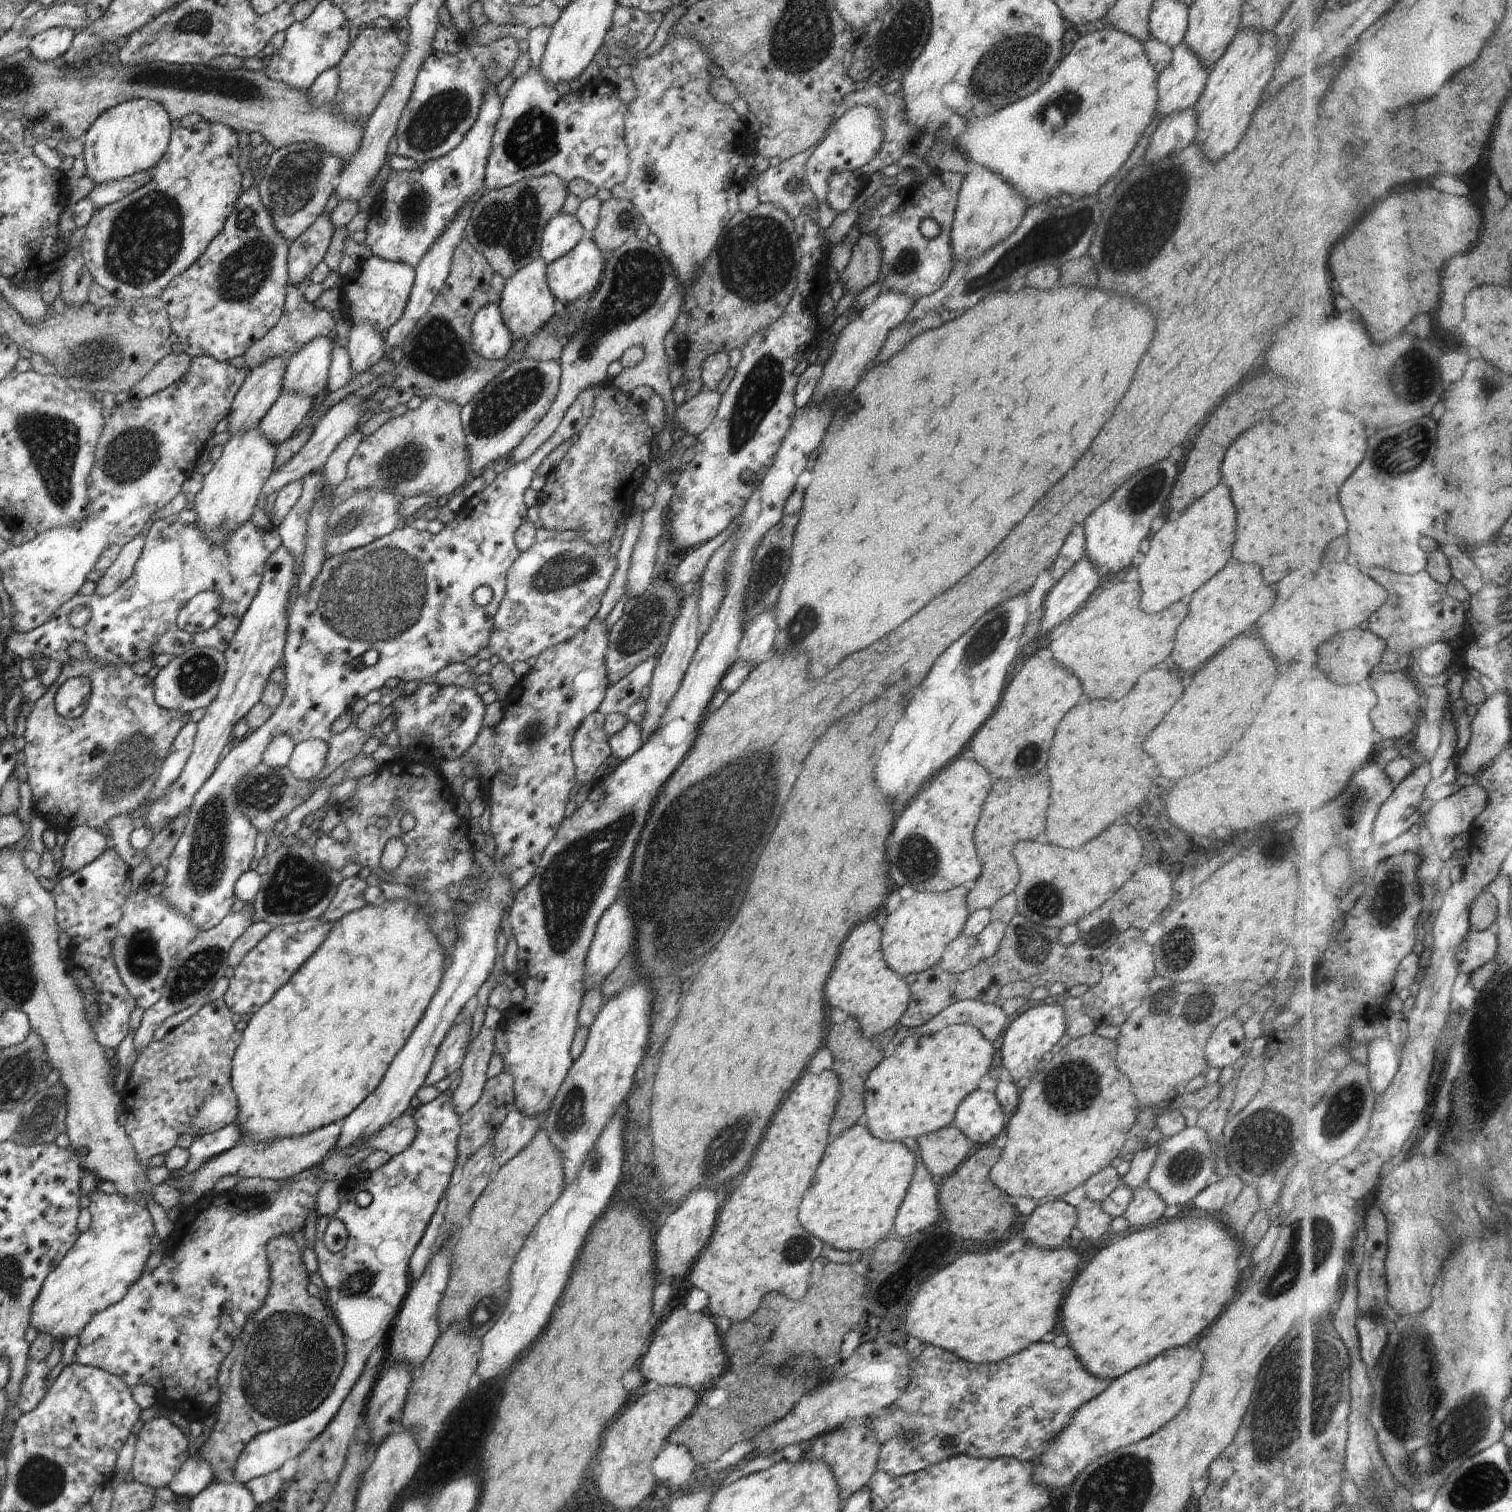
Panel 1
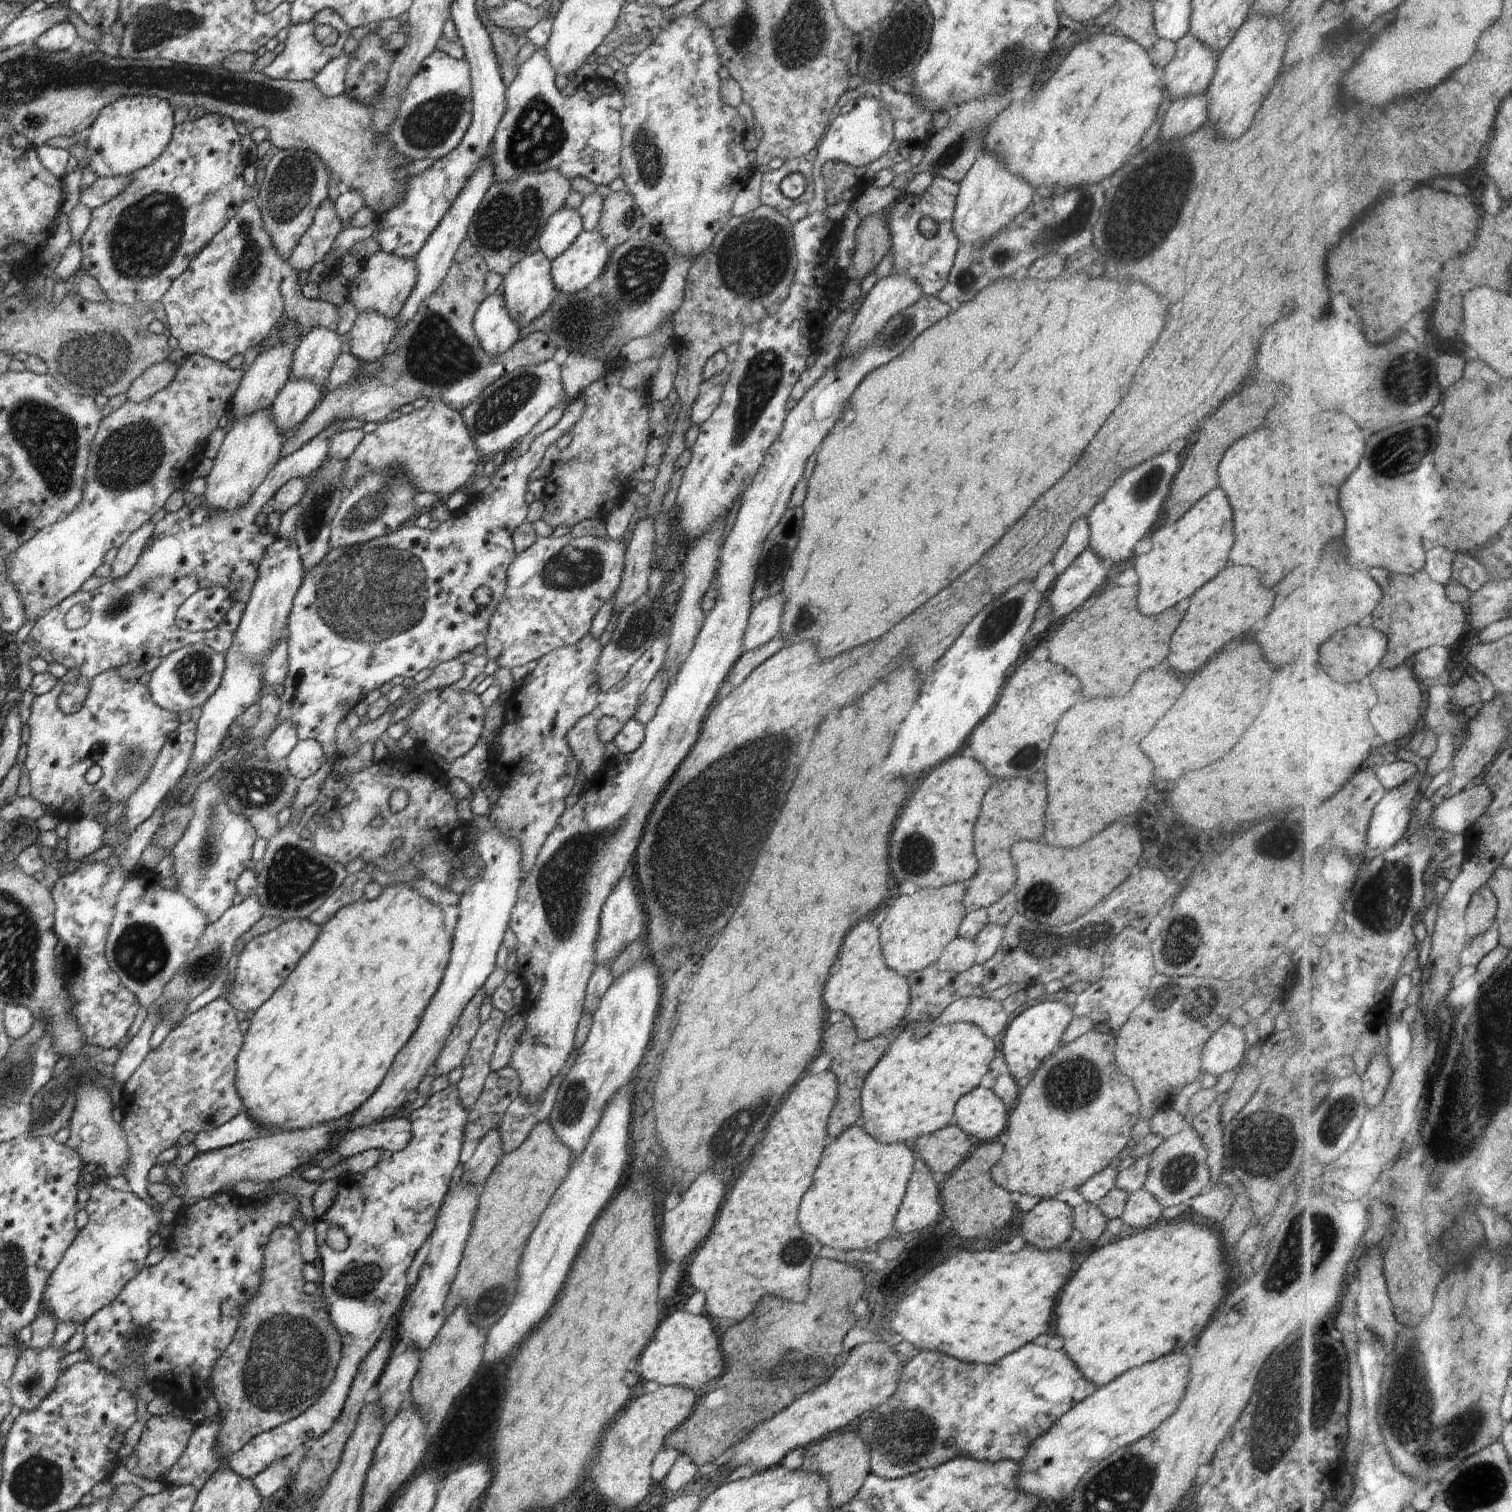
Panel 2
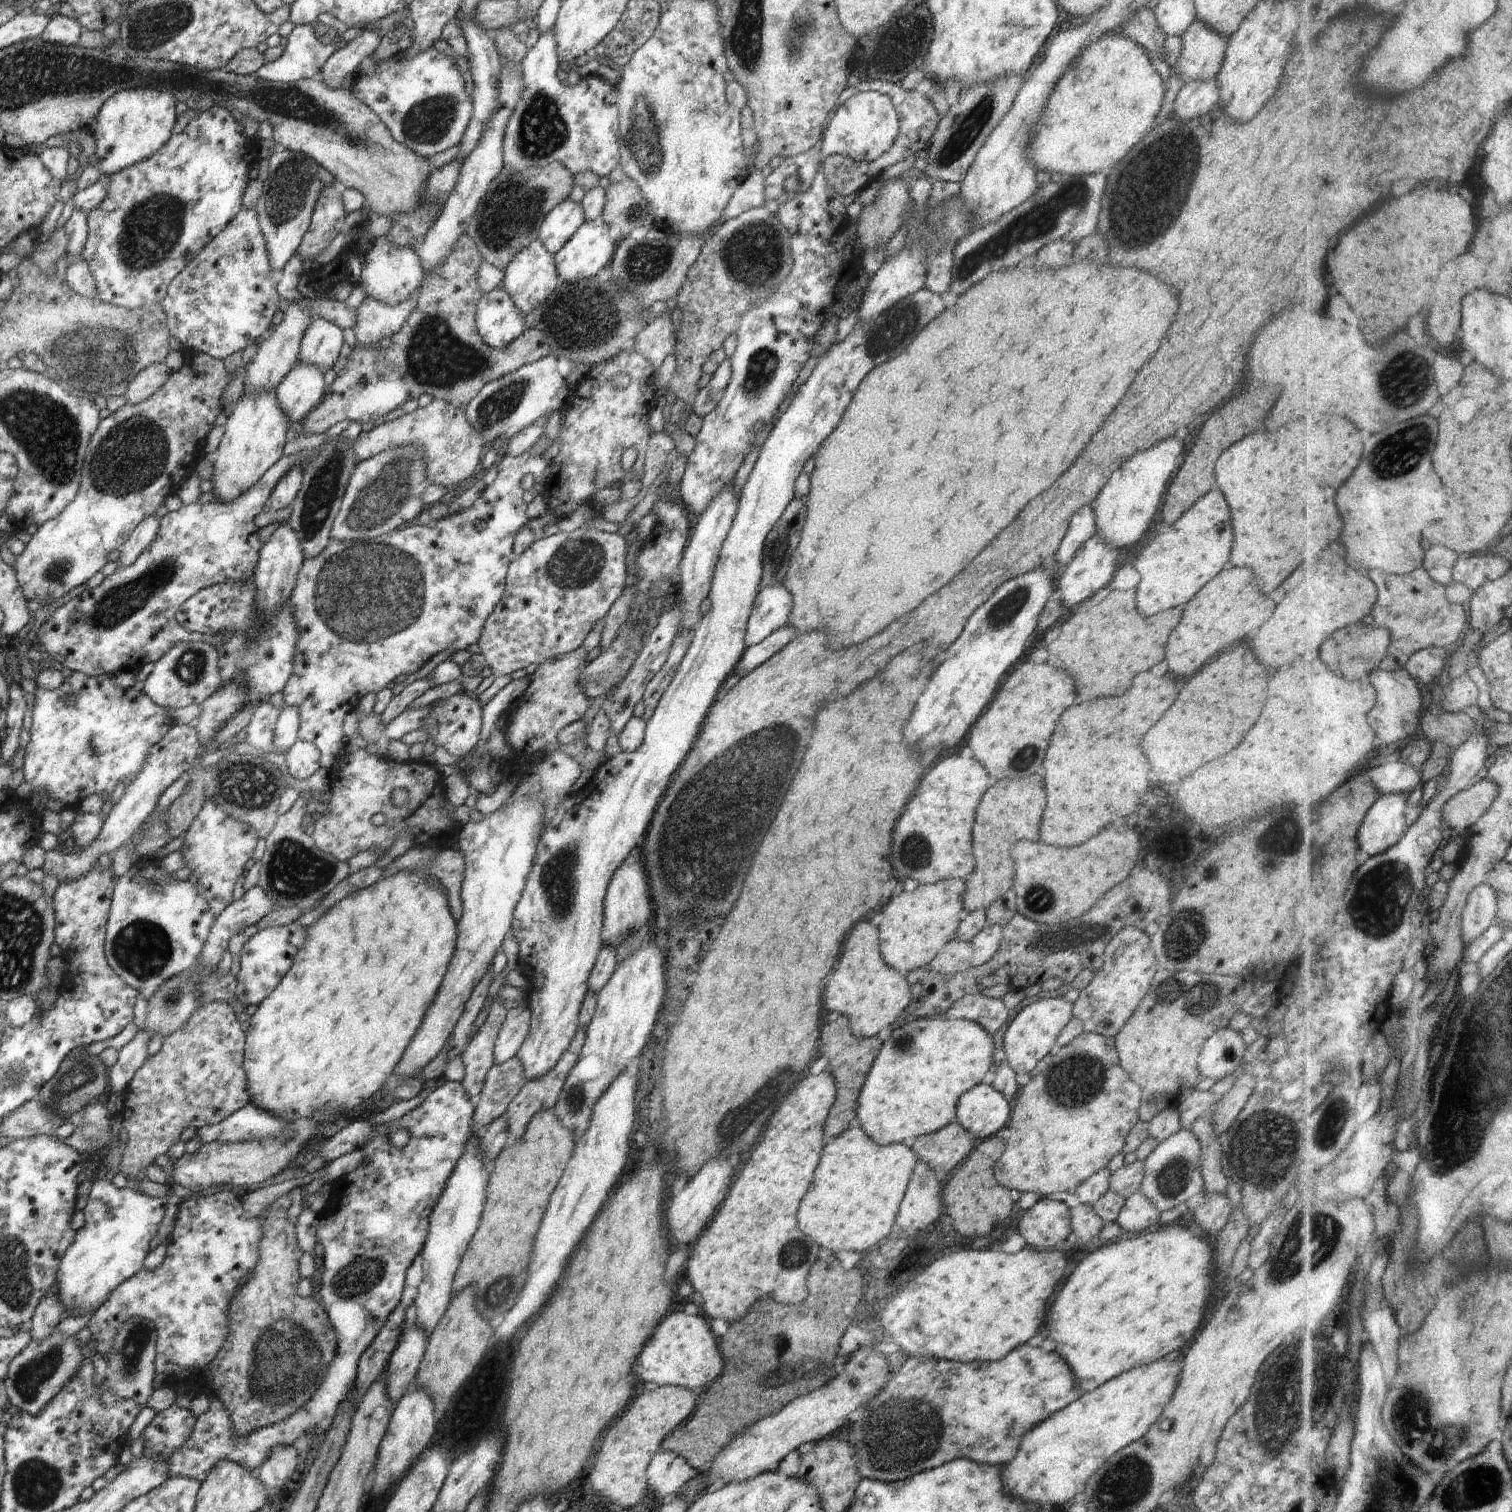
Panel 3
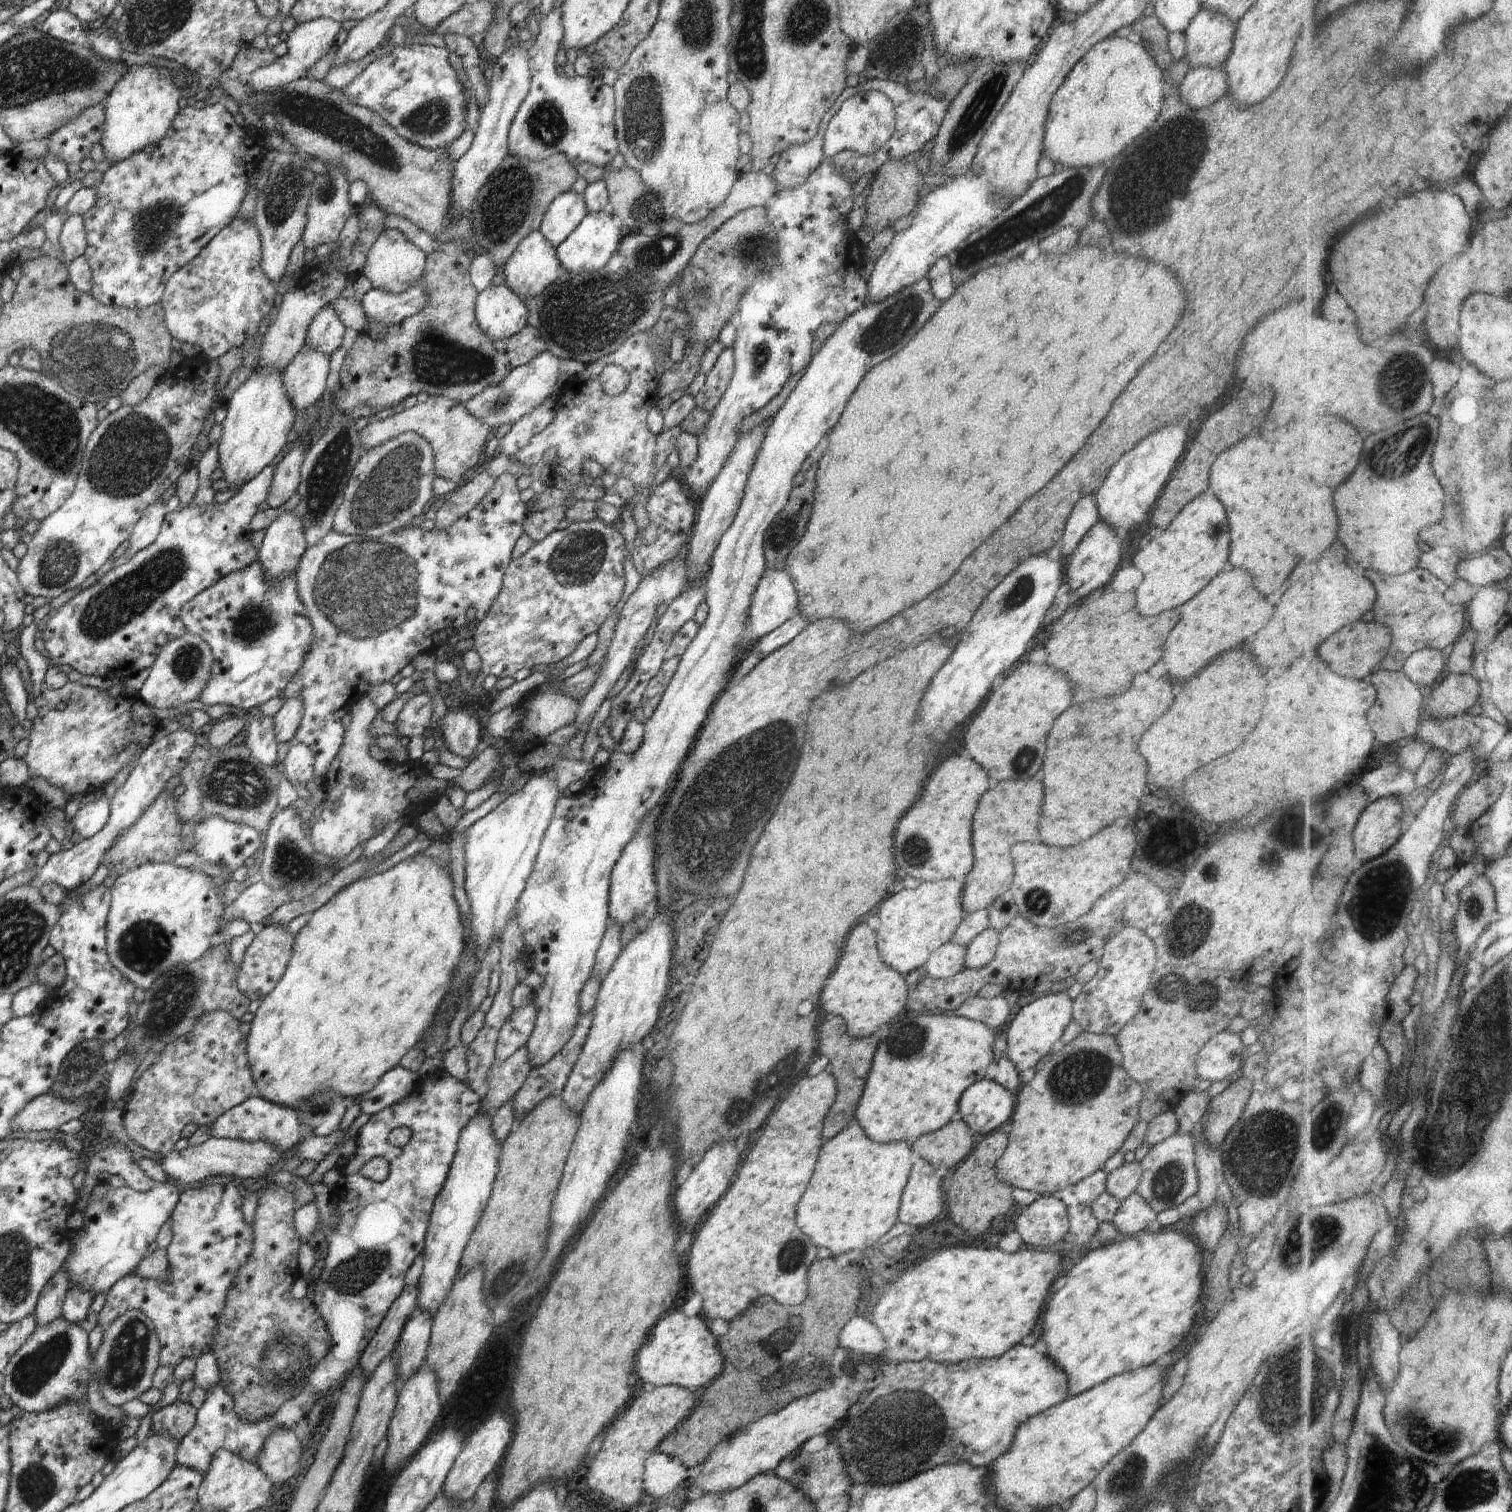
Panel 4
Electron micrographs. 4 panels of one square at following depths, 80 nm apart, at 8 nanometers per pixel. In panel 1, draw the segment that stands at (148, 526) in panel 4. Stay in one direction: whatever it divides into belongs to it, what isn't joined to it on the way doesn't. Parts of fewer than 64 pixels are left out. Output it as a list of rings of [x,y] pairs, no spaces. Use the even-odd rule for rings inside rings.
[[[142,532],[136,535],[128,544],[123,545],[114,563],[97,582],[94,593],[105,597],[115,591],[127,578],[130,578],[135,570],[135,564],[141,557],[144,545],[145,535]]]

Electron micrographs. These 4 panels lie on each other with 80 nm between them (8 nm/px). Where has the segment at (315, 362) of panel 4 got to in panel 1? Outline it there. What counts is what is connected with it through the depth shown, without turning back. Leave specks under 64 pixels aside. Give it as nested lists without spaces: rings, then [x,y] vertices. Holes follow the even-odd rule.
[[[280,393],[276,402],[270,407],[266,416],[259,422],[260,434],[272,445],[280,445],[294,436],[294,430],[301,428],[312,413],[312,399],[309,396],[298,393]]]

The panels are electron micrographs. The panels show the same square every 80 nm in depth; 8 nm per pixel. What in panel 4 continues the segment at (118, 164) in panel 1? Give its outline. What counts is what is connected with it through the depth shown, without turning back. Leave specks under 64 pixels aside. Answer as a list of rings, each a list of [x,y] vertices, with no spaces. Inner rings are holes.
[[[132,65],[103,104],[105,119],[101,142],[105,162],[116,164],[131,154],[156,144],[168,132],[180,108],[181,92],[171,81],[171,70],[155,65]]]

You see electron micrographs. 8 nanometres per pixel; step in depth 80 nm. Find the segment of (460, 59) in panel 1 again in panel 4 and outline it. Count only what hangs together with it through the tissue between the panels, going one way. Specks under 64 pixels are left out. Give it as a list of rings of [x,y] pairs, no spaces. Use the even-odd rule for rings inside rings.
[[[415,44],[407,48],[394,47],[388,54],[371,62],[360,76],[346,88],[340,89],[347,101],[373,110],[408,142],[428,150],[444,149],[462,136],[466,130],[466,98],[464,85],[458,80],[454,67],[448,61],[449,50],[433,45]]]

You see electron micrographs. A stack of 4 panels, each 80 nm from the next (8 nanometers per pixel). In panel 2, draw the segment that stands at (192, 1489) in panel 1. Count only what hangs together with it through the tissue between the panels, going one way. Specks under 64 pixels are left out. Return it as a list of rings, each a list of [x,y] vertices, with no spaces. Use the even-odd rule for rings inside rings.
[[[450,1084],[446,1089],[434,1093],[430,1095],[427,1099],[427,1102],[420,1107],[419,1109],[413,1110],[408,1117],[410,1120],[410,1124],[412,1124],[412,1139],[410,1142],[401,1150],[396,1152],[384,1151],[382,1150],[382,1156],[380,1157],[380,1161],[378,1164],[362,1173],[362,1176],[358,1174],[358,1176],[354,1175],[347,1175],[339,1184],[339,1193],[336,1197],[334,1205],[329,1209],[325,1214],[323,1214],[320,1218],[317,1219],[315,1224],[315,1229],[317,1232],[317,1247],[319,1250],[320,1260],[322,1262],[322,1271],[320,1274],[321,1283],[322,1283],[322,1290],[319,1295],[322,1297],[322,1301],[324,1305],[327,1307],[329,1312],[330,1318],[332,1322],[335,1324],[335,1327],[338,1329],[340,1333],[341,1340],[343,1342],[342,1347],[342,1358],[339,1360],[338,1368],[335,1372],[335,1377],[332,1379],[330,1386],[320,1395],[320,1398],[312,1405],[308,1410],[305,1410],[300,1416],[285,1422],[283,1425],[277,1426],[272,1430],[263,1432],[262,1434],[256,1435],[248,1444],[245,1444],[236,1454],[229,1455],[226,1459],[220,1459],[218,1454],[219,1451],[215,1450],[216,1439],[219,1436],[219,1418],[218,1415],[214,1418],[213,1422],[208,1422],[205,1424],[206,1420],[198,1423],[193,1430],[192,1436],[190,1440],[187,1442],[186,1450],[180,1455],[178,1462],[167,1472],[166,1476],[163,1478],[162,1482],[166,1486],[174,1485],[177,1487],[181,1487],[182,1485],[190,1485],[195,1487],[195,1489],[200,1493],[202,1487],[205,1485],[205,1482],[218,1470],[220,1465],[226,1464],[228,1468],[232,1469],[236,1474],[239,1474],[242,1478],[251,1479],[255,1477],[257,1474],[264,1472],[271,1464],[277,1463],[281,1459],[286,1459],[298,1446],[302,1446],[302,1444],[306,1444],[306,1442],[311,1442],[312,1440],[317,1439],[319,1436],[322,1436],[325,1432],[330,1430],[330,1427],[333,1425],[333,1422],[338,1418],[338,1415],[342,1412],[342,1407],[346,1402],[351,1384],[353,1383],[354,1377],[356,1376],[358,1367],[360,1363],[368,1353],[376,1346],[378,1339],[386,1326],[388,1326],[388,1322],[390,1322],[390,1318],[394,1316],[394,1313],[399,1309],[399,1307],[403,1304],[405,1297],[407,1296],[408,1291],[408,1282],[407,1282],[407,1270],[411,1265],[412,1259],[416,1254],[416,1251],[424,1244],[424,1241],[429,1238],[431,1232],[434,1230],[435,1220],[439,1215],[439,1210],[447,1192],[450,1189],[450,1185],[452,1184],[451,1178],[453,1172],[456,1170],[457,1166],[459,1165],[459,1158],[462,1148],[462,1139],[463,1139],[463,1130],[465,1124],[467,1123],[468,1118],[468,1109],[465,1109],[462,1104],[460,1104],[459,1096],[458,1096],[458,1087],[457,1085]],[[334,1224],[336,1226],[341,1226],[346,1232],[349,1238],[348,1247],[342,1252],[336,1252],[334,1249],[330,1248],[325,1242],[326,1232],[328,1232],[328,1228],[332,1227]]]

